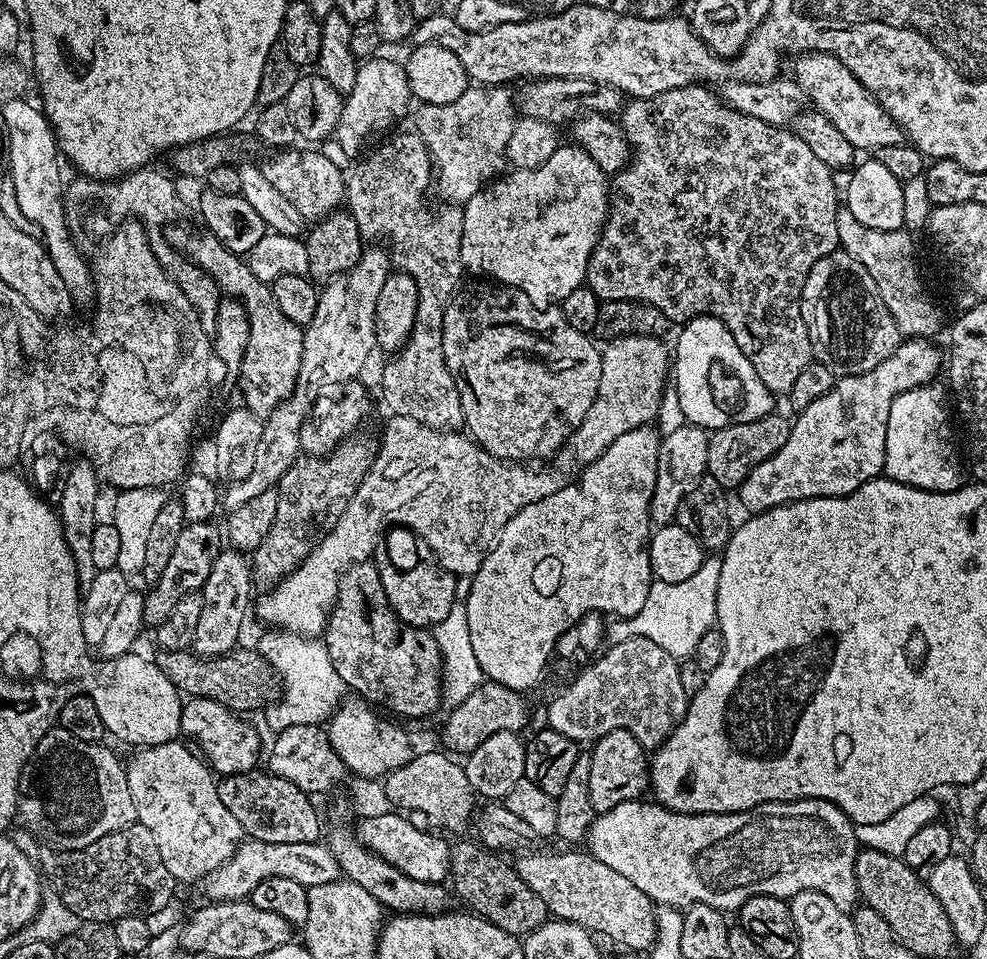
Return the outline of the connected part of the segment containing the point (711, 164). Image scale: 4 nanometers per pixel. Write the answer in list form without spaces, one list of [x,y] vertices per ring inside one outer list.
[[[691,84],[690,86],[682,86],[674,90],[666,90],[657,96],[647,98],[632,98],[621,107],[618,113],[618,123],[624,136],[628,139],[628,147],[632,150],[632,159],[618,173],[615,173],[610,180],[610,211],[608,220],[604,227],[600,230],[600,241],[596,243],[596,248],[592,251],[592,257],[588,263],[588,275],[586,277],[586,286],[590,290],[594,290],[597,298],[603,302],[605,300],[641,300],[650,306],[654,306],[658,310],[662,310],[662,314],[666,314],[666,318],[670,322],[687,322],[695,318],[695,316],[713,316],[718,318],[730,330],[730,334],[734,334],[734,342],[738,346],[738,350],[742,350],[742,354],[746,354],[746,358],[750,358],[750,366],[754,366],[754,374],[758,374],[758,378],[762,378],[762,386],[766,386],[766,390],[770,390],[774,394],[787,394],[790,386],[794,386],[794,381],[798,379],[798,373],[808,364],[813,363],[812,343],[810,342],[810,334],[804,325],[802,318],[802,310],[800,309],[800,299],[802,298],[802,290],[806,286],[806,278],[810,274],[810,270],[814,266],[814,262],[818,262],[822,258],[826,258],[826,254],[837,251],[840,239],[838,238],[838,222],[836,221],[836,210],[838,201],[836,201],[836,180],[832,169],[826,166],[826,162],[821,162],[814,153],[806,147],[806,142],[802,142],[802,138],[798,138],[795,132],[787,127],[779,128],[773,124],[761,122],[758,118],[750,118],[750,114],[742,114],[738,110],[734,110],[730,105],[724,103],[715,91],[711,92],[711,87],[704,84]]]

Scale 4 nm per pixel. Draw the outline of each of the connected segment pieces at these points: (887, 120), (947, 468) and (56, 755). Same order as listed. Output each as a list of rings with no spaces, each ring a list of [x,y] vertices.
[[[805,52],[797,55],[795,60],[795,82],[808,95],[811,107],[826,114],[826,118],[838,126],[838,130],[857,150],[875,150],[901,143],[900,127],[892,121],[890,114],[886,114],[876,95],[866,90],[866,86],[862,86],[862,82],[858,82],[858,78],[854,78],[854,74],[850,74],[842,62],[838,62],[838,58],[825,52]]]
[[[933,382],[906,390],[898,394],[894,402],[890,402],[883,475],[894,482],[902,482],[927,492],[953,492],[962,487],[962,452],[956,449],[956,440],[952,437],[953,417],[950,415],[945,389],[940,389],[938,385]]]
[[[54,726],[28,759],[28,766],[20,775],[20,797],[16,803],[18,820],[41,845],[62,852],[77,852],[98,838],[106,838],[137,823],[134,798],[130,798],[128,773],[125,765],[103,743],[82,741],[62,727]]]

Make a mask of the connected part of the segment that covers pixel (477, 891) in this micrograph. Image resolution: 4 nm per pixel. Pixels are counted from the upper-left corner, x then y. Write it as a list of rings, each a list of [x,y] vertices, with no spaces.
[[[464,840],[461,844],[453,843],[452,871],[450,884],[456,887],[460,900],[467,911],[481,916],[483,920],[489,920],[498,930],[506,930],[511,936],[523,938],[533,932],[538,926],[542,926],[549,919],[550,913],[546,902],[522,882],[522,878],[516,872],[511,863],[503,860],[503,855],[497,854],[491,848],[485,848],[479,842]]]

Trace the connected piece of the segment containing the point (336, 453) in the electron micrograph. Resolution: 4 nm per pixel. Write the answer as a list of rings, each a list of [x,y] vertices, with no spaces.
[[[360,435],[347,436],[338,447],[324,456],[301,454],[294,462],[294,466],[290,466],[290,470],[282,474],[280,483],[275,487],[278,494],[278,510],[274,514],[274,526],[270,526],[270,534],[266,534],[262,546],[258,546],[254,553],[254,576],[257,581],[276,582],[293,572],[312,553],[318,534],[338,522],[338,518],[348,506],[348,500],[354,498],[356,487],[360,485],[362,478],[368,473],[369,466],[372,465],[372,460],[376,457],[377,445],[374,440]]]

